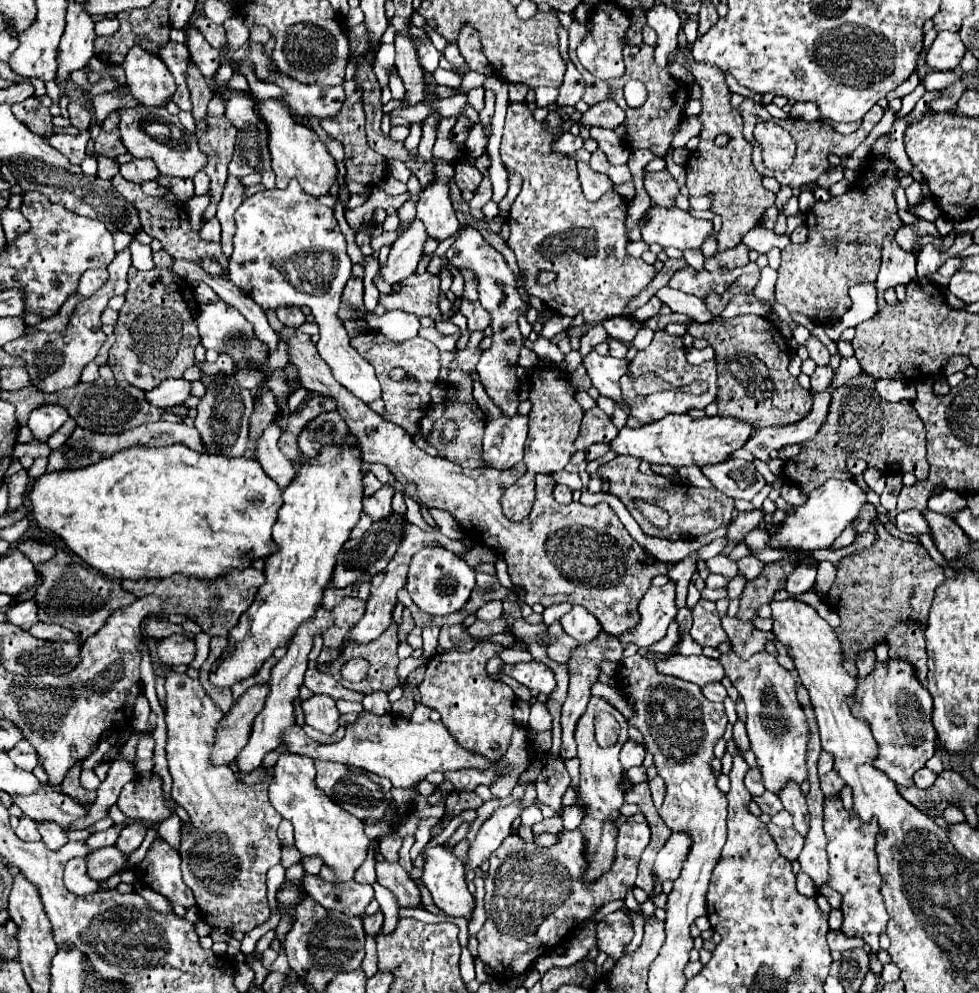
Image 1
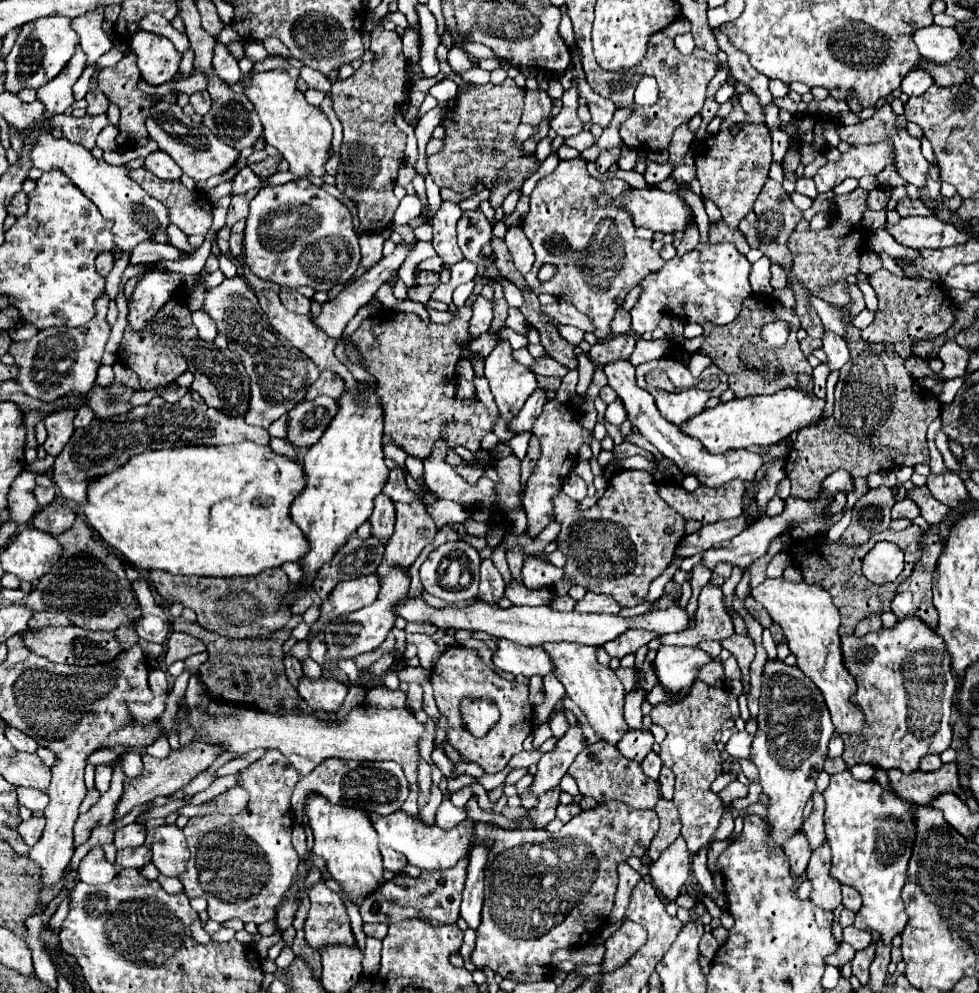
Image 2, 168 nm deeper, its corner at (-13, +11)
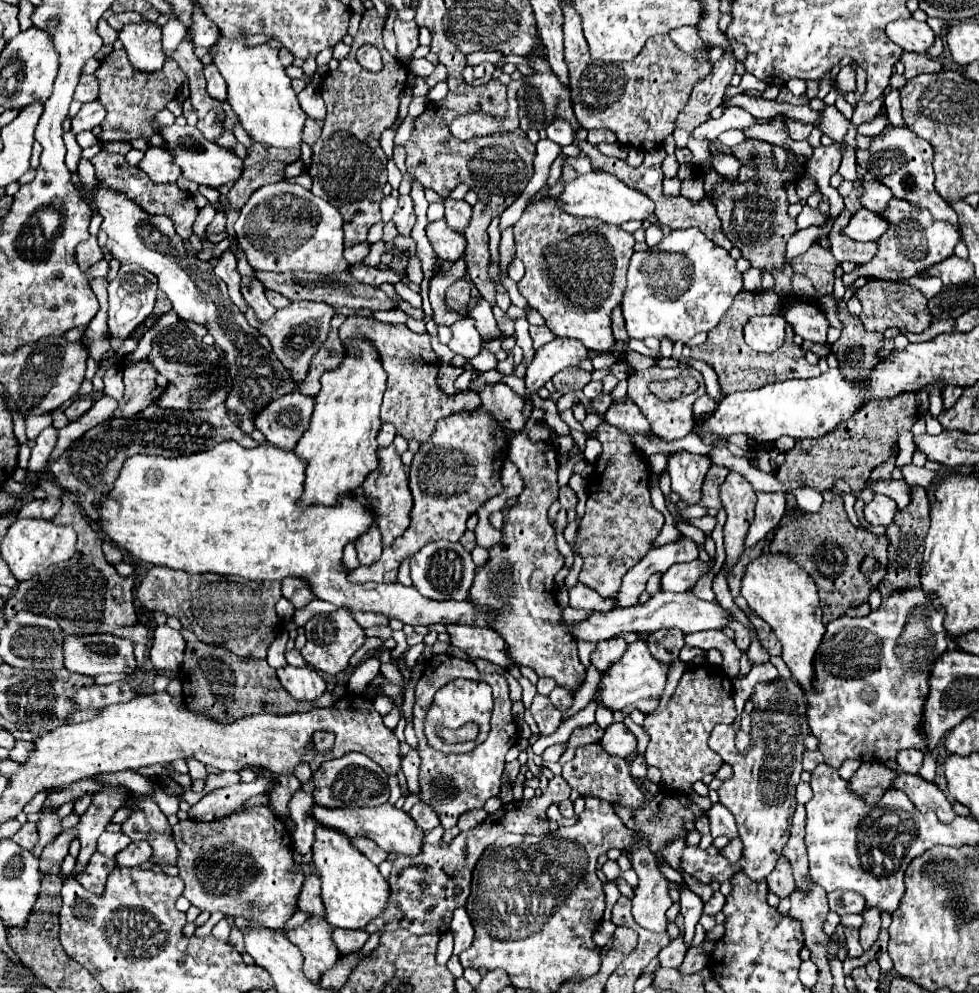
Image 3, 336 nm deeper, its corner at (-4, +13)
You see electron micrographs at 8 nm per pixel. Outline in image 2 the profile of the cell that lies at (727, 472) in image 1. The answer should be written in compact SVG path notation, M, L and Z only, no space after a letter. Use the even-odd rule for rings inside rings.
M614 360L614 362L608 362L604 366L604 372L608 376L608 386L612 386L612 390L620 396L620 400L624 402L624 408L628 410L628 420L632 422L632 426L636 426L640 430L640 434L650 442L654 444L660 454L664 454L666 458L674 460L674 464L684 472L684 474L692 474L696 476L702 484L710 486L710 488L718 488L720 484L726 484L728 480L734 480L734 478L740 478L740 480L746 480L746 482L752 482L756 478L756 472L762 468L762 456L756 454L756 452L750 452L750 450L728 450L724 454L710 454L702 448L700 440L688 436L688 434L682 434L678 426L674 424L668 424L668 420L664 420L652 400L652 394L642 390L638 384L636 384L636 378L634 378L634 366L630 360Z

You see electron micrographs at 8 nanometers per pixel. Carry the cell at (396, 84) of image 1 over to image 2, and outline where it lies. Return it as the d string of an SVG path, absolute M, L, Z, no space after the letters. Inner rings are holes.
M442 80L442 84L434 84L428 94L432 94L434 98L438 98L439 102L448 102L450 98L456 96L456 84L452 80Z

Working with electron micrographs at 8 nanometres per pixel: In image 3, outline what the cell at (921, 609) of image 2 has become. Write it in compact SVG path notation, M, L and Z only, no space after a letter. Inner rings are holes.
M911 486L911 502L909 502L907 510L897 510L893 522L885 530L885 536L889 540L889 548L887 548L889 556L887 556L887 574L879 582L879 592L883 598L887 598L891 592L907 588L907 586L919 586L919 564L923 560L927 530L929 530L927 490L919 490L919 486Z

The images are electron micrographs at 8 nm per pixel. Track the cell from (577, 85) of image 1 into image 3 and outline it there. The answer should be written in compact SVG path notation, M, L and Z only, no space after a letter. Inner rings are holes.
M557 118L557 120L547 128L547 138L553 140L555 144L559 144L559 146L569 146L569 144L573 144L571 126L569 126L565 120Z

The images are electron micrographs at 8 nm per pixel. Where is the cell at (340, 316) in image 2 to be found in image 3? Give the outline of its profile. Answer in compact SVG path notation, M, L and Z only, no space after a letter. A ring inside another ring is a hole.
M291 302L291 306L277 310L267 322L259 322L255 318L253 309L247 306L245 318L249 326L253 326L261 336L269 340L269 344L273 346L275 358L279 358L285 370L289 370L293 382L297 382L299 386L307 376L309 360L313 358L313 354L319 350L319 346L325 342L329 334L329 322L333 318L333 308L323 302Z

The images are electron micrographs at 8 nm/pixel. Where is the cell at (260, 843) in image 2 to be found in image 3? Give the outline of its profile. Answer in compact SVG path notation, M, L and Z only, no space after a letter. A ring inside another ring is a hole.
M267 806L245 808L241 814L213 822L177 822L173 838L179 850L179 878L185 882L183 896L199 910L251 916L273 930L283 930L285 922L299 910L297 898L305 874L293 862L291 836L285 822Z

